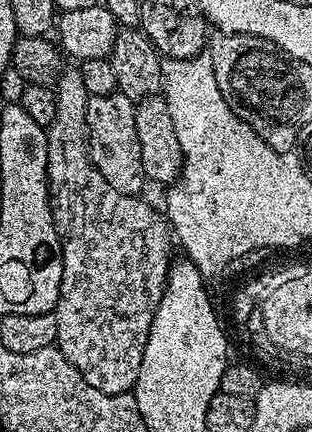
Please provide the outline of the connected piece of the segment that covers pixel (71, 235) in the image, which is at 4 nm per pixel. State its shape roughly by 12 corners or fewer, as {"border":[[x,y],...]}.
{"border":[[81,69],[46,127],[57,347],[131,393],[167,221],[90,160]]}

